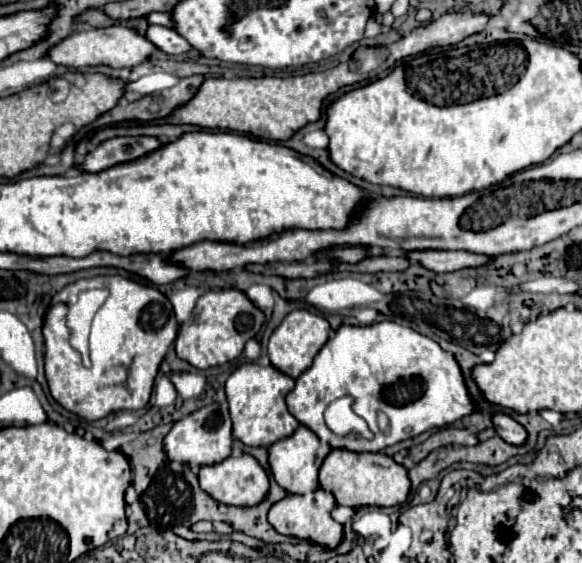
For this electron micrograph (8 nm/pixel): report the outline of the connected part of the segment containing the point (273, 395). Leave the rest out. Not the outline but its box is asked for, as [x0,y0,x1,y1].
[226,363,300,447]

